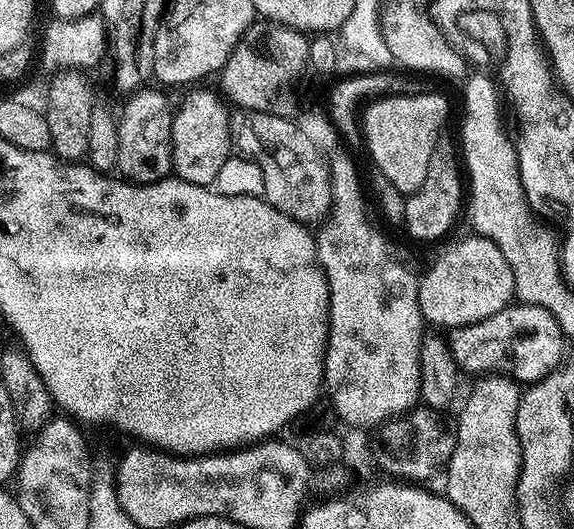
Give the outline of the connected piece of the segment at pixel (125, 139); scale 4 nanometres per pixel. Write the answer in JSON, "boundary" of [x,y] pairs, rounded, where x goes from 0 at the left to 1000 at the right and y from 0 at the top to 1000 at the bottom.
{"boundary":[[[244,172],[216,202],[216,212],[206,217],[204,259],[206,289],[202,323],[221,344],[246,350],[249,346],[274,346],[277,338],[291,338],[301,329],[300,321],[300,221],[303,202],[293,197],[293,187],[279,172]]]}

